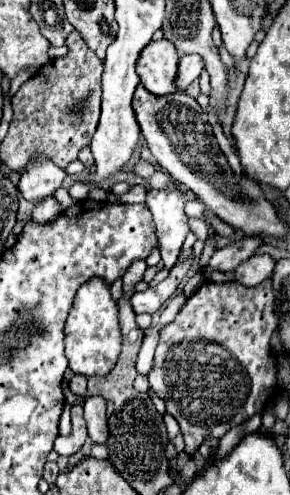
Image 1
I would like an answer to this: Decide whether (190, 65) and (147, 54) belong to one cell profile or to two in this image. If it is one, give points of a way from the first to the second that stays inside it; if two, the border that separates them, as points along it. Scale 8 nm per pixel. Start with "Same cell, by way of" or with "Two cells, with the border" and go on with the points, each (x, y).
Two cells, with the border (180, 56), (181, 60), (179, 63), (179, 70), (177, 71), (176, 84), (178, 85), (178, 88), (180, 88), (181, 91)

